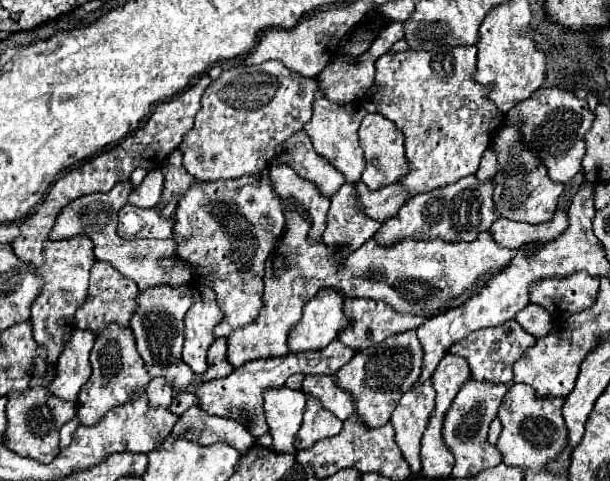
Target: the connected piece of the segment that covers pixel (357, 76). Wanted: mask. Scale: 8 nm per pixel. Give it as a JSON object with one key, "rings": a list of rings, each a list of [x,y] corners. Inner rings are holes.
{"rings":[[[389,23],[389,25],[379,33],[379,37],[371,43],[371,47],[367,49],[367,53],[359,55],[355,61],[349,61],[349,57],[345,57],[345,55],[335,55],[335,57],[327,63],[327,67],[317,75],[317,81],[319,81],[319,85],[321,85],[323,95],[325,95],[329,101],[335,101],[335,103],[341,103],[341,105],[361,99],[361,97],[369,91],[369,87],[373,85],[373,79],[375,79],[375,61],[377,61],[383,53],[387,53],[387,49],[389,49],[395,41],[399,41],[399,39],[403,39],[401,23]]]}

